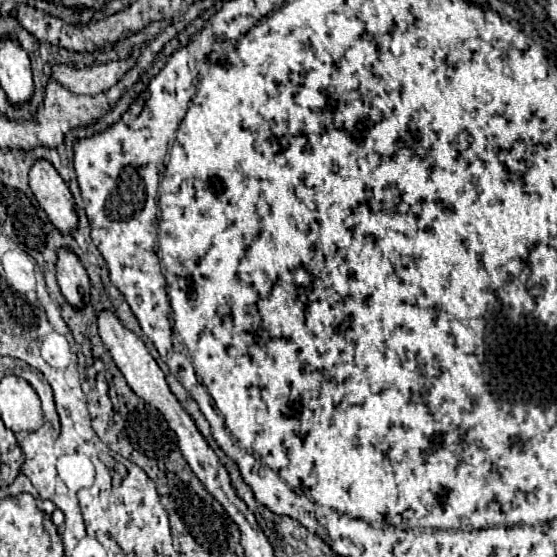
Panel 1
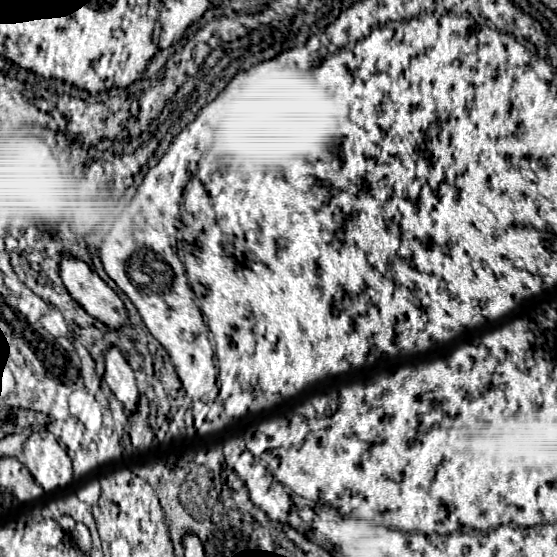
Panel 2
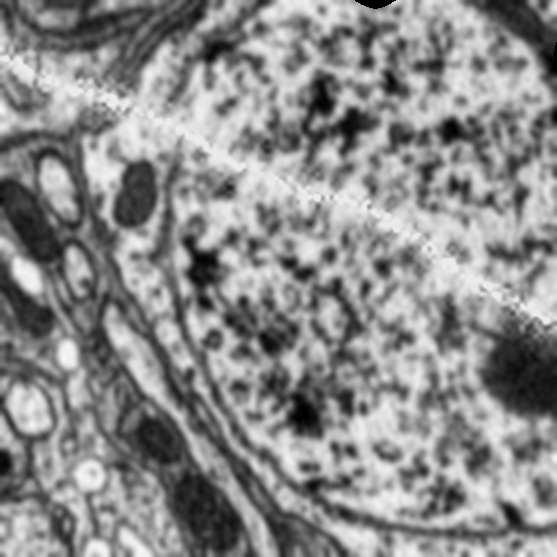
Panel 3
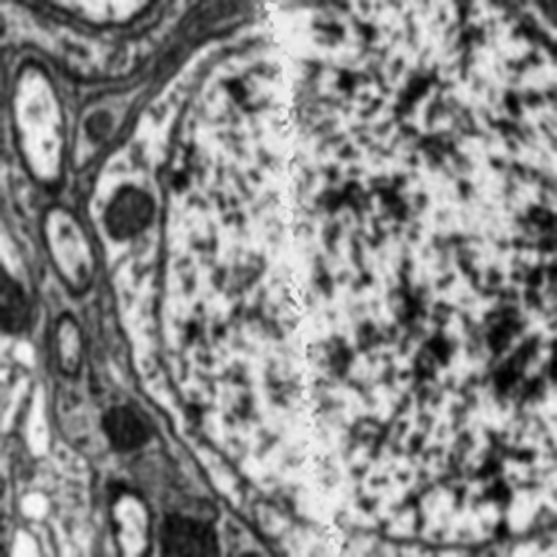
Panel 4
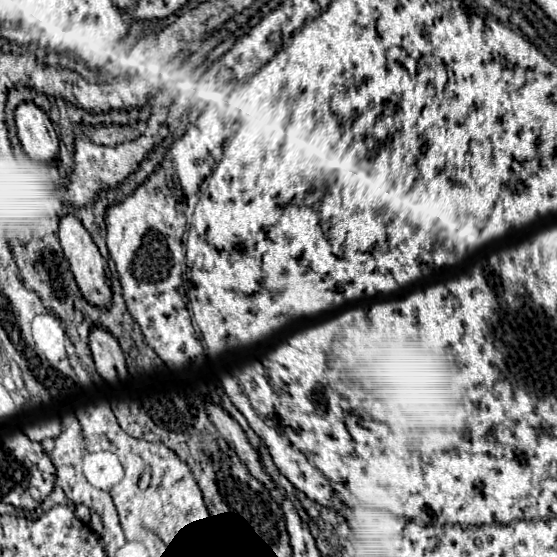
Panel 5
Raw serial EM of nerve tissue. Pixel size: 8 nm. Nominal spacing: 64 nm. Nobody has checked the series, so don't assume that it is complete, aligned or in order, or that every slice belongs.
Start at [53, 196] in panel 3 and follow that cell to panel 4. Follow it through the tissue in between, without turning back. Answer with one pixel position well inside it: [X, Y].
[70, 250]

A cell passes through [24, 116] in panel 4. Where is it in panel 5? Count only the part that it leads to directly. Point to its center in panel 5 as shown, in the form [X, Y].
[39, 138]

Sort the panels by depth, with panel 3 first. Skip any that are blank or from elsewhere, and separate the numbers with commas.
3, 1, 5, 2, 4

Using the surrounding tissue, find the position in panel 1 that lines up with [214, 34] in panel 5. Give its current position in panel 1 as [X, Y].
[210, 1]

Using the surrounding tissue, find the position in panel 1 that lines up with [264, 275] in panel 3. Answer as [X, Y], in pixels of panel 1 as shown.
[254, 270]

